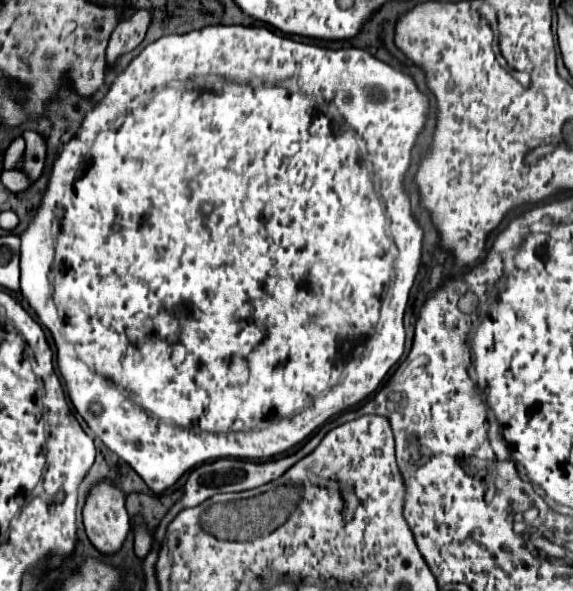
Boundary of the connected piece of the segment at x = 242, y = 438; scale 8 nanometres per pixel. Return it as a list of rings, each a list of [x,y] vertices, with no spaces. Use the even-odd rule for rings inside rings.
[[[213,25],[181,34],[181,36],[179,34],[163,36],[159,40],[155,40],[153,44],[145,46],[143,52],[123,72],[119,72],[119,76],[111,84],[109,92],[105,94],[103,102],[97,104],[85,116],[83,126],[77,132],[77,136],[71,138],[63,146],[63,150],[61,150],[61,154],[59,154],[59,158],[53,166],[53,172],[51,172],[51,178],[49,178],[47,192],[43,196],[41,208],[39,208],[37,216],[33,218],[33,222],[29,224],[29,228],[21,234],[21,294],[27,298],[29,306],[35,310],[39,322],[45,328],[49,328],[49,332],[55,340],[60,376],[75,410],[87,422],[87,426],[93,430],[93,434],[97,438],[101,438],[101,442],[111,452],[115,452],[121,460],[125,460],[145,480],[145,484],[149,486],[149,490],[153,494],[165,492],[187,470],[193,470],[195,466],[199,466],[203,462],[209,462],[209,460],[217,460],[217,458],[267,460],[267,458],[273,458],[273,456],[279,456],[279,454],[287,452],[289,448],[293,448],[295,444],[305,440],[325,420],[349,410],[351,406],[357,406],[367,396],[371,396],[379,388],[379,384],[385,378],[385,374],[389,372],[389,368],[399,360],[399,356],[403,354],[406,341],[406,333],[403,330],[403,312],[406,311],[408,306],[410,290],[419,270],[421,240],[423,240],[424,235],[421,226],[417,224],[417,220],[411,214],[411,204],[409,204],[409,198],[403,190],[403,174],[409,168],[411,150],[417,142],[417,136],[425,126],[427,110],[429,110],[429,98],[427,98],[427,94],[423,94],[415,86],[413,78],[403,74],[401,70],[395,70],[389,64],[373,58],[367,50],[361,50],[361,48],[331,50],[331,48],[321,48],[321,46],[315,46],[315,44],[303,44],[303,42],[291,40],[289,36],[279,36],[271,30],[267,30],[267,28],[253,28],[253,26],[243,25]],[[328,104],[332,104],[337,112],[333,114],[333,112],[329,112],[329,108],[326,110]],[[355,338],[362,342],[362,344],[352,348],[356,356],[354,358],[349,357],[344,364],[340,365],[341,367],[336,366],[335,368],[333,358],[335,358],[335,352],[337,352],[337,342],[354,342]]]

